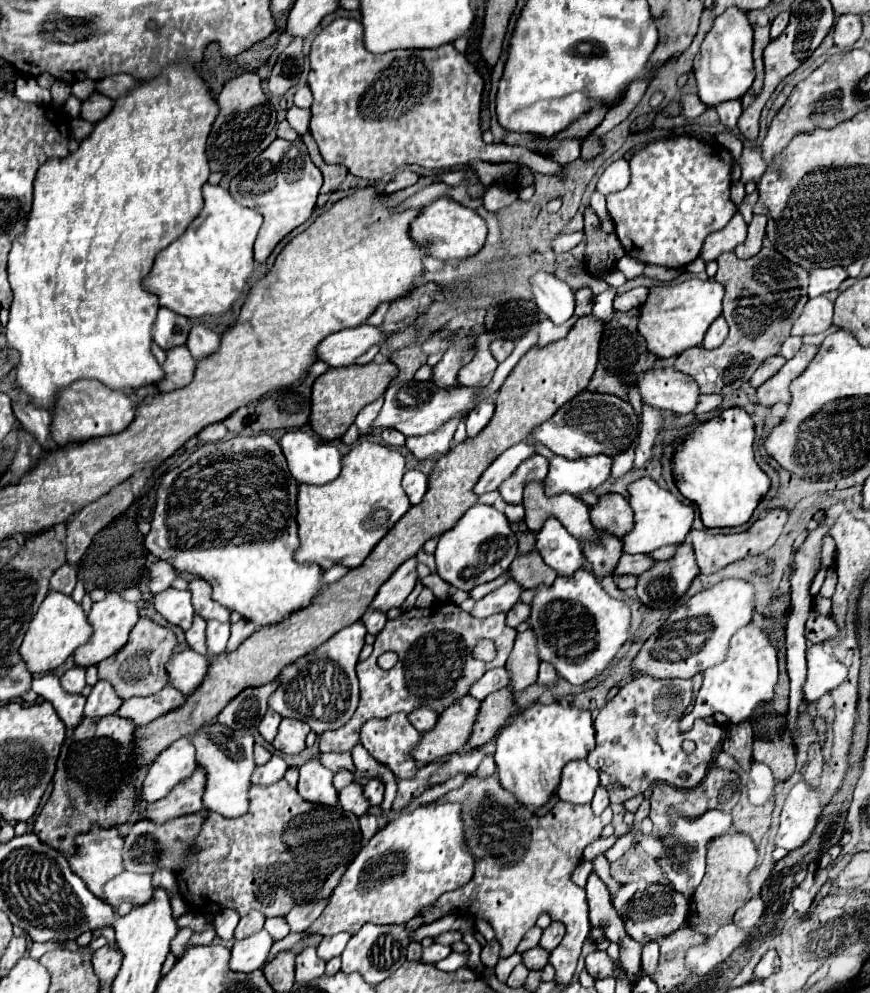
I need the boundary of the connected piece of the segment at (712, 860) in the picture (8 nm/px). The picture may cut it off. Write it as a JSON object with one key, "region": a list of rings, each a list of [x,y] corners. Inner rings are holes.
{"region":[[[727,832],[723,836],[717,836],[709,844],[707,872],[689,902],[689,922],[695,924],[699,932],[709,936],[711,932],[717,932],[719,926],[733,922],[735,910],[749,900],[747,876],[755,868],[755,862],[757,862],[757,848],[751,842],[751,838],[743,832]]]}

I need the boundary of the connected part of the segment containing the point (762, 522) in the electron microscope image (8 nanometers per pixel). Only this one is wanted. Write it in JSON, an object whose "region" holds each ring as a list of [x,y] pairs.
{"region":[[[773,508],[763,518],[759,518],[755,524],[751,524],[747,530],[743,530],[739,534],[709,534],[709,532],[691,530],[689,536],[691,536],[691,544],[695,550],[695,558],[697,558],[697,566],[699,566],[701,574],[717,572],[717,570],[725,568],[727,564],[737,562],[745,556],[755,556],[755,554],[763,554],[765,550],[769,550],[775,544],[775,540],[779,538],[779,534],[783,532],[787,516],[789,516],[787,508]]]}

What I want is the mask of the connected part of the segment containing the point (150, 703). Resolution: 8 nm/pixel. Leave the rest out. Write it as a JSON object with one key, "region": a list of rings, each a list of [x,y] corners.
{"region":[[[165,686],[163,692],[157,692],[153,696],[145,696],[145,698],[129,698],[121,704],[121,708],[117,710],[117,716],[131,720],[137,726],[149,724],[155,718],[163,716],[163,712],[169,712],[171,708],[179,708],[179,704],[183,704],[185,696],[171,688]]]}

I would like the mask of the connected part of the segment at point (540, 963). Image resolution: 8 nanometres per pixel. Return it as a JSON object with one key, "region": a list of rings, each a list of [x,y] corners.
{"region":[[[539,946],[521,954],[521,964],[525,964],[529,970],[543,970],[547,962],[549,962],[549,952]]]}

